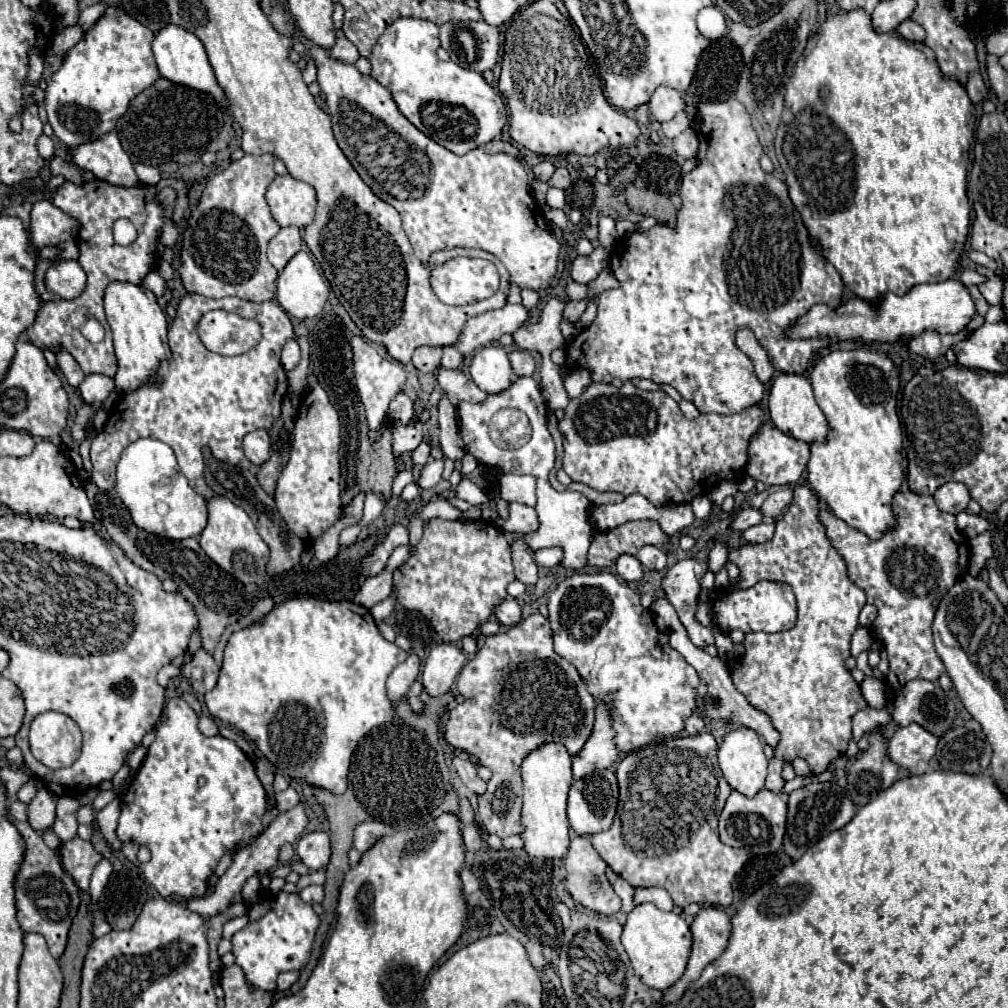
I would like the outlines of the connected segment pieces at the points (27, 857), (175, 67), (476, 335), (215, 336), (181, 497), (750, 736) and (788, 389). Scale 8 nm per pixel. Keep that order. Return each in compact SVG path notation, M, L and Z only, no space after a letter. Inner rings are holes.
M9 816L11 824L19 830L25 842L25 854L19 866L19 872L15 874L15 906L17 906L17 922L25 932L39 932L45 936L49 952L59 958L67 944L67 932L71 926L71 920L77 914L79 906L79 888L73 882L73 878L63 870L59 854L51 850L41 834L37 834L27 822L19 822L13 816Z
M169 24L167 28L161 28L153 40L153 54L155 54L155 62L159 68L159 74L175 84L187 84L189 88L199 88L203 92L211 92L211 96L215 96L215 100L223 100L223 104L227 104L227 98L223 96L223 90L219 88L213 68L207 60L207 52L201 44L201 40L187 32L181 26Z
M505 304L499 310L491 310L473 316L463 326L457 342L453 344L463 356L471 356L477 348L499 340L503 334L515 332L529 318L529 310L523 304Z
M209 311L199 321L197 331L211 352L223 356L239 356L261 340L261 324L227 311ZM221 344L221 346L213 346Z
M139 438L123 450L117 468L115 492L131 512L131 520L149 534L183 540L199 536L207 524L205 498L189 486L183 472L179 472L173 450L161 440Z
M751 728L731 730L719 746L719 768L733 790L755 796L767 778L767 758L759 734Z
M779 374L773 380L771 394L769 394L769 414L773 424L785 434L793 436L795 440L803 440L805 444L827 440L827 434L829 434L827 418L813 398L813 388L809 378L803 374Z

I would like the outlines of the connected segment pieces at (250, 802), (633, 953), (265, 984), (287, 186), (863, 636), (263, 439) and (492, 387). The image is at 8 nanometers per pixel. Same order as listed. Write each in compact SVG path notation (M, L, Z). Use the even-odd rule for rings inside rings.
M171 698L163 712L167 720L159 724L147 758L121 796L117 838L123 842L123 854L141 868L145 878L161 896L167 898L171 894L179 894L187 900L201 898L207 892L207 878L215 870L219 858L231 848L247 846L263 830L261 816L267 808L267 796L251 760L241 752L241 748L223 736L203 736L197 728L197 714L183 698ZM199 776L205 778L203 786L197 786ZM139 846L147 846L151 850L151 860L145 864L137 860Z
M643 902L627 914L621 944L629 956L635 974L643 980L643 984L657 990L667 990L685 972L691 952L691 932L683 916L675 912L663 912L655 904Z
M279 890L271 898L267 914L259 920L249 922L231 938L235 962L243 968L245 978L253 982L257 988L273 990L273 986L277 986L275 980L281 972L301 970L303 964L307 964L309 960L309 952L317 932L317 921L318 915L311 905L299 898L299 894Z
M291 174L275 176L265 200L279 226L305 228L315 216L315 188Z
M859 626L859 630L855 632L855 636L853 636L853 640L851 640L851 656L853 656L853 658L857 658L863 650L869 650L871 642L873 642L871 632L869 632L867 628Z
M253 430L243 438L245 456L255 464L263 464L269 456L269 432L267 430Z
M485 346L477 350L469 362L469 374L487 394L503 392L503 388L509 388L513 380L507 352L501 346Z

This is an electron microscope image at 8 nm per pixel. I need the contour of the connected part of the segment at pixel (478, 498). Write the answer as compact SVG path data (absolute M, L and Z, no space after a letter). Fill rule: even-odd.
M467 478L461 480L459 486L457 486L457 490L455 490L455 496L466 502L471 502L471 504L481 504L481 502L489 500L487 494L479 486L475 486L474 483L467 480Z

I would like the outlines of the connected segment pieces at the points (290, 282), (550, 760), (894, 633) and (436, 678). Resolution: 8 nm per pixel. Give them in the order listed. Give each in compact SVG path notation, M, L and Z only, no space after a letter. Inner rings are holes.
M301 250L297 252L289 264L285 266L283 272L279 272L279 278L277 278L277 300L281 304L281 308L295 316L295 318L301 318L301 320L307 320L307 318L315 318L317 314L321 314L325 302L327 302L327 296L329 296L329 284L323 280L321 272L317 270L313 258Z
M545 744L523 760L521 774L523 774L523 812L521 812L523 850L533 858L545 858L545 860L563 858L569 848L569 822L565 806L567 806L567 792L573 782L571 756L559 744Z
M897 492L893 498L893 510L897 516L899 526L895 530L885 532L885 536L877 542L869 540L863 532L857 532L849 528L843 520L833 516L829 510L821 510L819 518L823 526L827 528L827 536L847 562L847 570L851 580L867 594L867 602L875 604L879 614L875 622L871 624L871 632L875 640L879 640L889 656L889 674L885 682L899 692L909 680L915 678L925 678L925 680L937 680L943 672L945 666L941 658L937 656L933 648L933 634L931 634L931 622L935 616L935 608L939 600L947 594L947 590L963 576L963 572L969 566L969 548L965 538L955 526L955 516L941 512L933 500L933 496L921 496L915 492Z
M437 644L429 654L421 676L423 686L429 690L429 694L431 696L445 694L453 686L465 660L467 658L463 656L463 650L457 648L455 644Z

